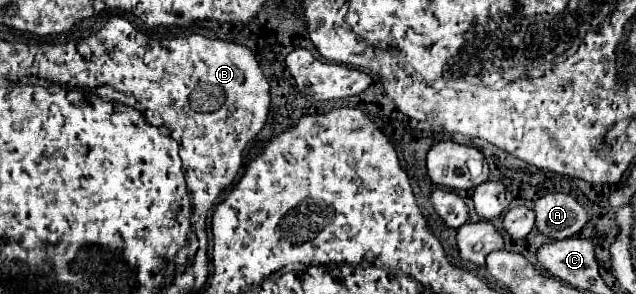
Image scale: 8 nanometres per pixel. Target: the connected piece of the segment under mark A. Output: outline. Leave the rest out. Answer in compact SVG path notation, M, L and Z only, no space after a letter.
M545 194L535 202L535 214L537 230L551 240L577 236L589 220L585 208L569 194Z

